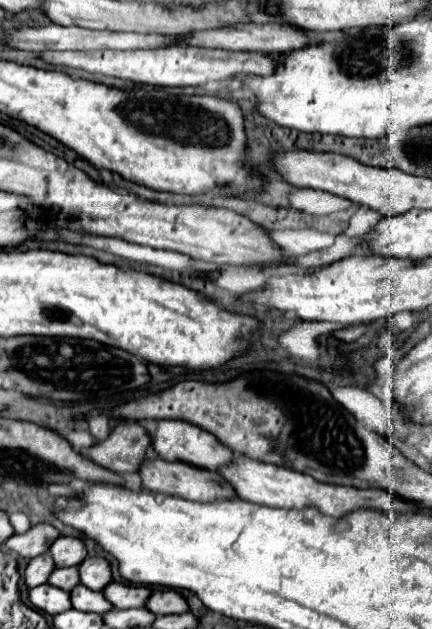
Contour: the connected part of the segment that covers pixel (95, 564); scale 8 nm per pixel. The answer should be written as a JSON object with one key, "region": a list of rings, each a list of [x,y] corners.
{"region":[[[86,558],[78,566],[78,572],[80,572],[80,584],[84,584],[90,590],[102,590],[112,580],[110,562],[104,558]]]}

